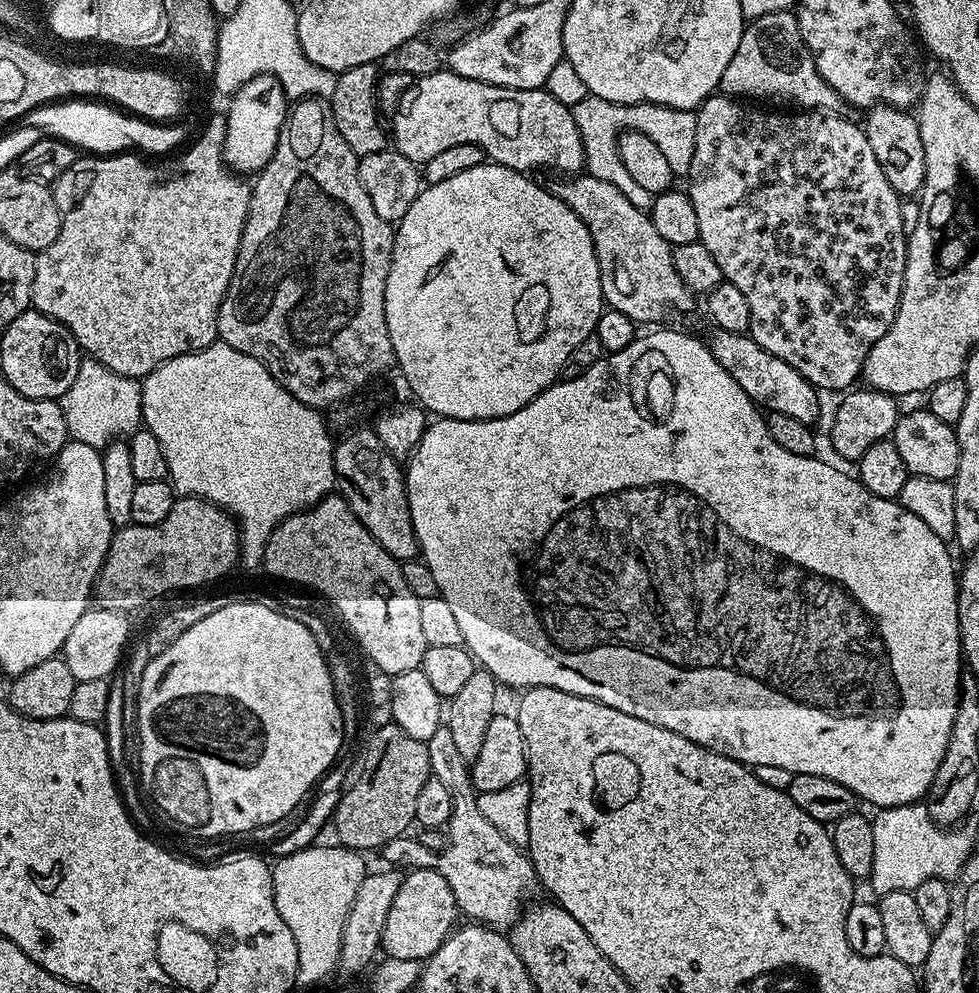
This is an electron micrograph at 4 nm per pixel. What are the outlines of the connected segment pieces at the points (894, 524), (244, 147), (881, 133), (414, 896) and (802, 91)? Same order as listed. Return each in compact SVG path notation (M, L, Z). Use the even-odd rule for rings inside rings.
M661 327L652 330L649 336L641 335L626 350L609 352L590 370L581 376L561 379L552 383L542 394L538 394L522 410L509 416L499 416L493 420L446 420L436 418L425 427L418 446L406 461L404 474L404 491L408 494L410 518L414 522L414 534L420 543L420 556L426 566L434 574L434 582L438 582L438 593L452 607L456 615L458 627L462 630L464 647L472 653L479 667L488 671L501 684L512 688L527 690L538 686L550 686L558 690L566 690L566 694L578 694L591 700L602 702L606 706L614 706L616 713L630 714L630 718L642 718L646 722L654 722L654 726L662 726L666 730L674 730L674 734L682 734L682 738L690 738L703 748L722 754L739 764L749 766L783 766L794 774L818 774L822 778L834 778L834 782L842 782L846 790L856 795L857 801L873 804L873 809L893 808L903 804L915 804L923 801L928 795L928 787L934 782L934 774L938 774L938 766L942 762L942 754L946 754L946 740L950 738L950 730L954 726L954 714L960 701L960 677L962 675L962 649L960 646L960 623L958 622L958 568L952 565L952 556L948 553L949 545L922 518L910 514L896 500L878 498L870 494L860 485L855 475L847 476L840 468L827 464L824 460L816 460L815 455L799 456L790 454L790 450L782 450L774 438L770 438L768 421L761 409L744 393L742 386L714 358L703 339L691 336L688 332L675 332L672 328Z
M255 76L232 93L227 104L224 163L236 174L259 173L276 153L280 131L290 111L289 97L285 96L284 88L273 76Z
M874 104L867 109L865 116L868 117L862 120L862 127L874 150L874 158L878 158L878 166L882 166L882 174L886 174L886 182L890 182L900 197L915 197L923 189L926 174L926 154L922 150L919 119L911 111L889 104Z
M414 868L403 873L398 894L390 914L386 916L386 926L382 928L380 947L387 958L399 960L425 961L432 957L434 950L442 946L447 936L452 935L457 925L458 909L454 902L454 890L446 883L446 878L438 874L436 868Z
M792 10L766 14L745 23L738 50L734 50L730 66L726 66L722 73L719 91L725 96L743 98L748 102L791 106L796 110L836 110L842 104L840 93L834 91L818 74L818 66L802 38L796 13Z

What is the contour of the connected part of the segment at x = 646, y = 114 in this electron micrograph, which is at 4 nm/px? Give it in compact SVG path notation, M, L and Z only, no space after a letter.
M589 95L582 102L571 105L571 109L574 122L582 134L587 175L602 178L602 182L610 182L610 186L618 186L618 190L622 190L622 194L626 194L634 206L651 209L654 196L642 190L642 186L638 186L638 182L626 174L626 166L622 166L620 138L625 132L646 134L646 138L652 139L662 149L662 155L670 162L672 172L677 177L687 177L690 162L694 158L695 111L667 108L661 104L615 104L606 102L606 98Z

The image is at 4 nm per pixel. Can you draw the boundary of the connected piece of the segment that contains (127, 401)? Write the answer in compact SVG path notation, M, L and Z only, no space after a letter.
M91 358L81 359L70 390L58 397L58 403L66 418L69 437L101 450L117 438L131 437L141 427L144 414L141 381L135 376L118 374Z

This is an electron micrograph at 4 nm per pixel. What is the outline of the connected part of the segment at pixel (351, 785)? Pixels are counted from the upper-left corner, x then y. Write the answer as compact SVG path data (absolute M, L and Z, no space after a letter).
M393 723L371 734L364 753L348 769L346 787L330 821L331 827L336 827L340 839L337 841L361 854L368 854L371 848L380 850L391 839L405 835L408 827L413 827L418 793L432 775L425 741L410 738L406 730Z

